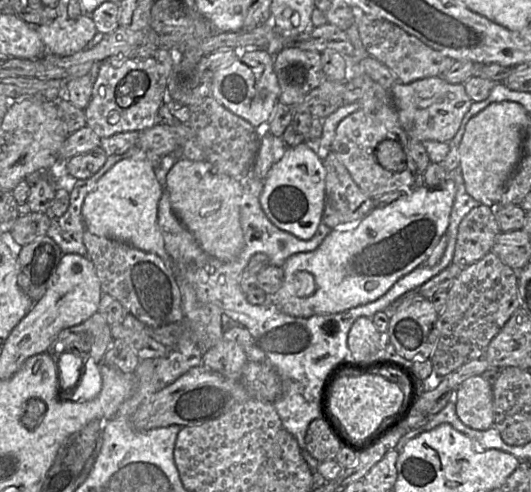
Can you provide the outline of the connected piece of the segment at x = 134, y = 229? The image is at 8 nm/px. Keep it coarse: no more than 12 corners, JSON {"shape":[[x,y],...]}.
{"shape":[[140,157],[99,179],[85,228],[157,254],[174,276],[158,227],[163,188]]}

